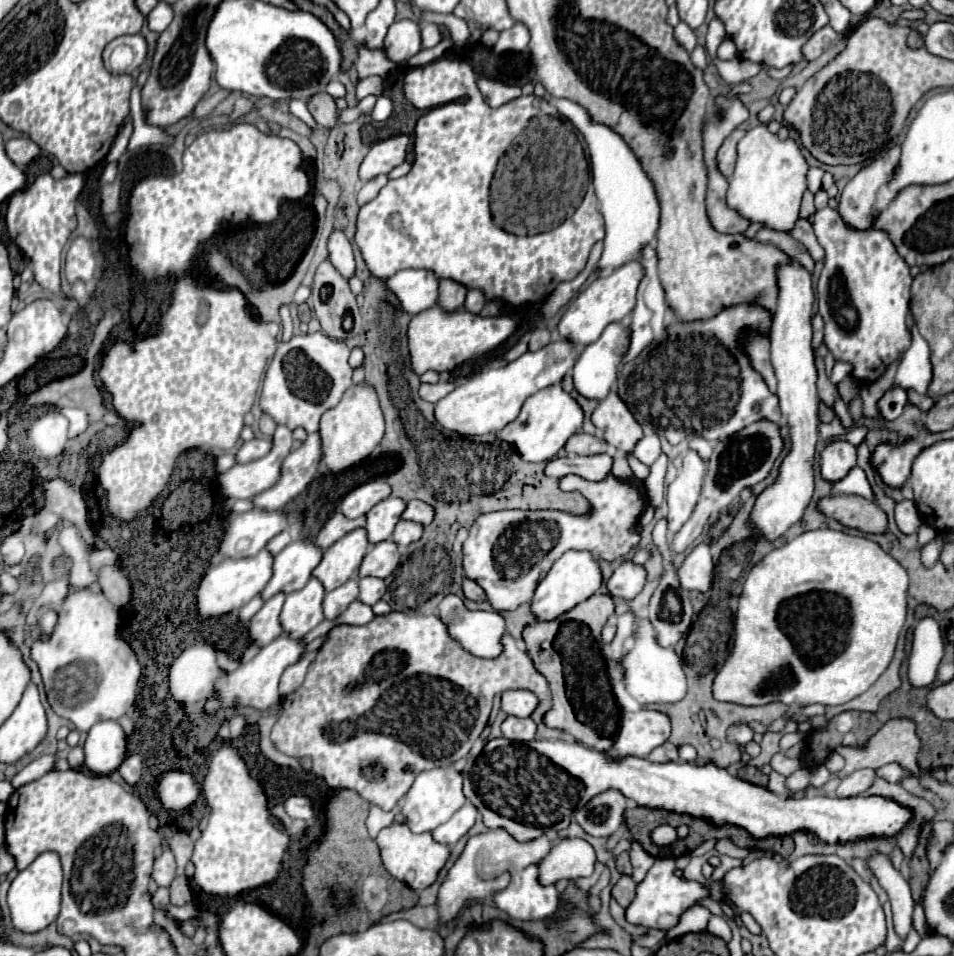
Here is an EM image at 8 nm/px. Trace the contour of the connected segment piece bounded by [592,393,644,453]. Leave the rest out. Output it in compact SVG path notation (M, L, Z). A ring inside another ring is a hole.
M610 393L604 401L600 401L592 413L592 423L604 433L604 441L622 453L632 453L636 443L644 437L642 427L616 393Z

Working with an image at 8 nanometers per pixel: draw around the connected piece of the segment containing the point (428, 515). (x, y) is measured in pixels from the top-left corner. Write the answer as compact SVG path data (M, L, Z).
M412 499L412 501L408 501L406 511L402 513L402 519L408 519L408 521L420 523L420 525L428 525L434 519L434 509L418 499Z

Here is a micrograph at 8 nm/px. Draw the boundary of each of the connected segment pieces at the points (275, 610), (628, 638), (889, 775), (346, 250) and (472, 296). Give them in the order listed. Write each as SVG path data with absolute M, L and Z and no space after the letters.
M278 593L272 599L268 599L264 607L250 619L248 631L250 631L250 639L254 641L254 645L264 647L266 643L282 635L282 627L278 623L282 603L284 603L284 593Z
M632 612L618 618L616 634L611 642L614 661L620 661L625 651L634 645L634 629L636 629L636 618Z
M888 763L888 765L880 767L880 769L876 769L876 775L884 777L886 781L892 781L892 783L900 783L904 777L910 777L910 773L898 763Z
M334 229L332 235L328 237L328 255L332 265L348 279L354 275L354 255L352 255L352 245L346 239L344 231Z
M470 289L466 293L466 303L464 303L464 311L470 311L474 315L480 313L480 309L486 305L486 299L484 299L484 293L478 291L478 289Z

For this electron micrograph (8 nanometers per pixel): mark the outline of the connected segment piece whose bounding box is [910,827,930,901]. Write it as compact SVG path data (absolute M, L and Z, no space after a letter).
M924 827L922 831L922 837L920 837L920 845L916 847L916 853L912 855L912 861L910 861L910 889L912 889L912 897L918 901L920 899L920 893L922 889L926 887L928 883L928 873L930 873L930 865L928 865L928 859L926 859L926 853L922 851L924 847L924 841L928 837L928 827Z

